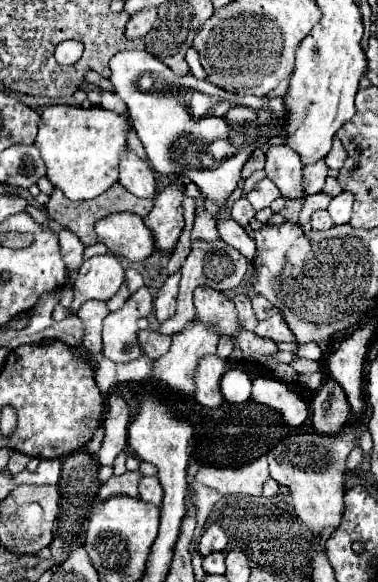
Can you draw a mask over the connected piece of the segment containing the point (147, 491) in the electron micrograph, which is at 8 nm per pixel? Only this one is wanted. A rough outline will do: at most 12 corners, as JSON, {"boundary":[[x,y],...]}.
{"boundary":[[158,476],[140,480],[140,498],[160,508],[164,490]]}

